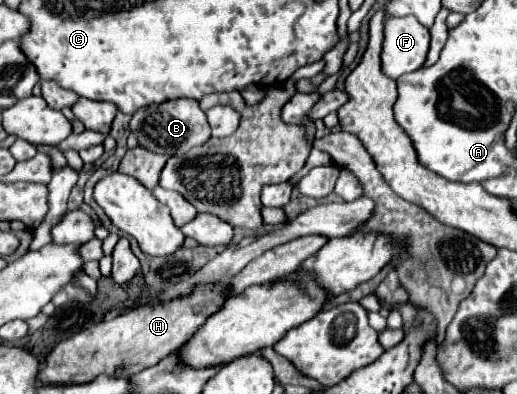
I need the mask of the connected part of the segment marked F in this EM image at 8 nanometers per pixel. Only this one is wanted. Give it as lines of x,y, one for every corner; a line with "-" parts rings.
413,16
385,18
385,40
381,52
381,68
387,76
397,80
407,72
423,66
429,50
429,30

